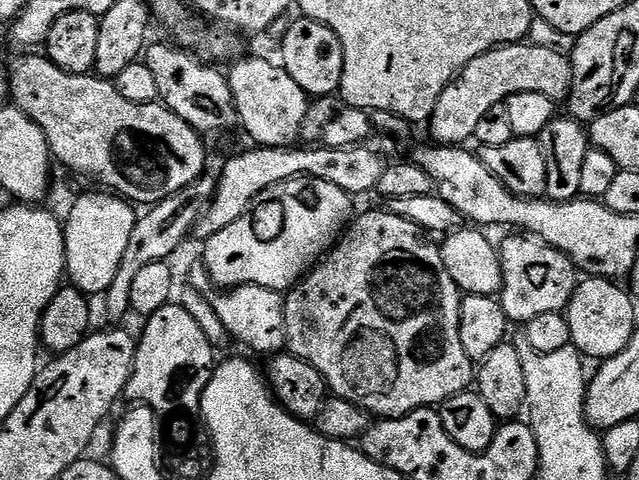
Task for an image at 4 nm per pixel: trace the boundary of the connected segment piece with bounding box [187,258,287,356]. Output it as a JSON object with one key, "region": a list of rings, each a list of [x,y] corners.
{"region":[[[200,258],[191,264],[187,283],[212,306],[232,340],[234,338],[250,349],[266,354],[265,356],[275,355],[285,349],[285,306],[281,293],[273,288],[253,284],[237,285],[233,289],[219,291]]]}

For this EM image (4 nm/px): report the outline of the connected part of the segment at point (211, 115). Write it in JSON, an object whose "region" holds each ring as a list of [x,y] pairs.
{"region":[[[149,43],[142,56],[142,62],[150,66],[154,79],[158,82],[159,103],[178,114],[182,122],[201,134],[224,132],[232,127],[235,129],[238,124],[236,107],[234,94],[230,94],[227,75],[223,71],[219,72],[216,69],[219,67],[205,62],[199,55],[181,50],[175,43],[167,43]]]}

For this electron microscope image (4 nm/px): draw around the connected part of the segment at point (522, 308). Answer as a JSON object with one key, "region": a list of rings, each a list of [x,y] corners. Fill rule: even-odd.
{"region":[[[508,234],[504,241],[499,241],[498,251],[502,262],[502,282],[498,299],[506,310],[509,321],[518,322],[523,326],[530,318],[538,318],[538,314],[554,314],[564,312],[572,301],[572,295],[576,292],[578,283],[578,269],[572,259],[565,252],[559,252],[539,238],[533,238],[528,234]]]}

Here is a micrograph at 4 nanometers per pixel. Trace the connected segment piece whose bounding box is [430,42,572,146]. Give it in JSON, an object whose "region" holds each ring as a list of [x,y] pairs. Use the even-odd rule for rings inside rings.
{"region":[[[531,42],[519,44],[503,44],[500,48],[492,48],[486,54],[474,58],[465,68],[456,75],[456,79],[442,90],[442,98],[438,98],[438,106],[434,106],[430,127],[431,139],[436,144],[449,146],[464,146],[475,137],[478,130],[478,121],[483,118],[494,106],[503,104],[514,94],[546,94],[546,98],[557,102],[567,101],[568,92],[572,89],[572,62],[567,55],[556,49],[538,46]]]}

